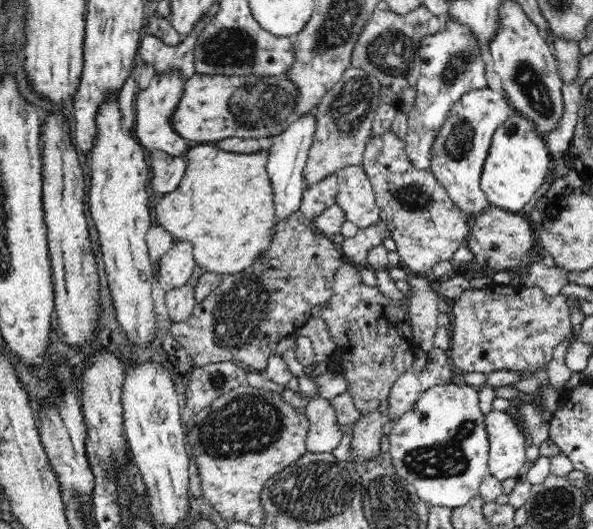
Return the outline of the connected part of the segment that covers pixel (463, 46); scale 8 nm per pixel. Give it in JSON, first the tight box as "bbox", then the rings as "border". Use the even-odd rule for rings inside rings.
{"bbox":[405,20,489,170],"border":[[[443,20],[442,30],[419,42],[420,75],[417,81],[417,97],[408,115],[405,136],[408,159],[419,170],[430,168],[432,146],[439,129],[447,120],[449,110],[471,90],[485,88],[485,62],[489,59],[489,45],[480,48],[471,30],[459,21]]]}

